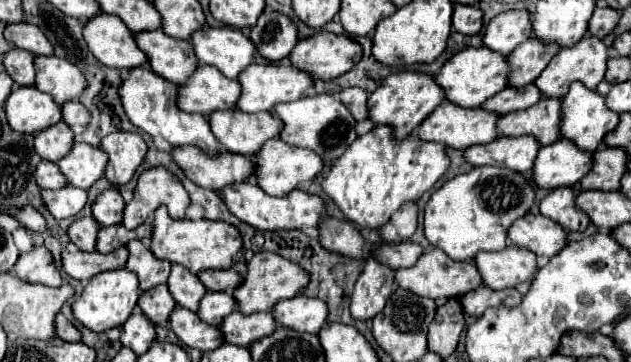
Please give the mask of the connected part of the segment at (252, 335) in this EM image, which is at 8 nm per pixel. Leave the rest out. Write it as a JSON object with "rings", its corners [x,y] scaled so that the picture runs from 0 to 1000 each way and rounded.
{"rings":[[[371,862],[358,873],[358,890],[352,890],[349,912],[355,923],[355,939],[374,956],[396,956],[399,945],[428,928],[437,912],[437,884],[425,862],[403,862],[403,867],[384,867]]]}

